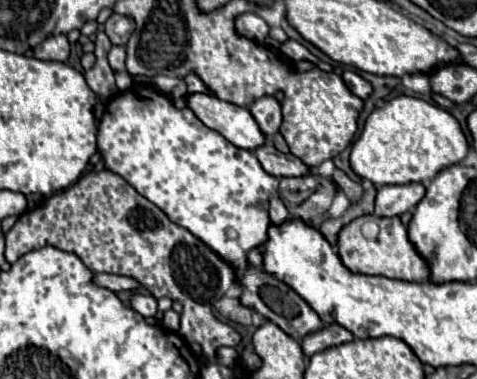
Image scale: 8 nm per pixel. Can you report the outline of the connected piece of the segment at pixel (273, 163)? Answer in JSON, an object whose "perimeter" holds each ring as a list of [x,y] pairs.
{"perimeter":[[[271,143],[257,147],[253,153],[257,155],[263,169],[275,177],[301,177],[301,175],[309,173],[309,169],[303,165],[301,159],[297,159],[291,153],[285,155],[281,151],[277,151]]]}

